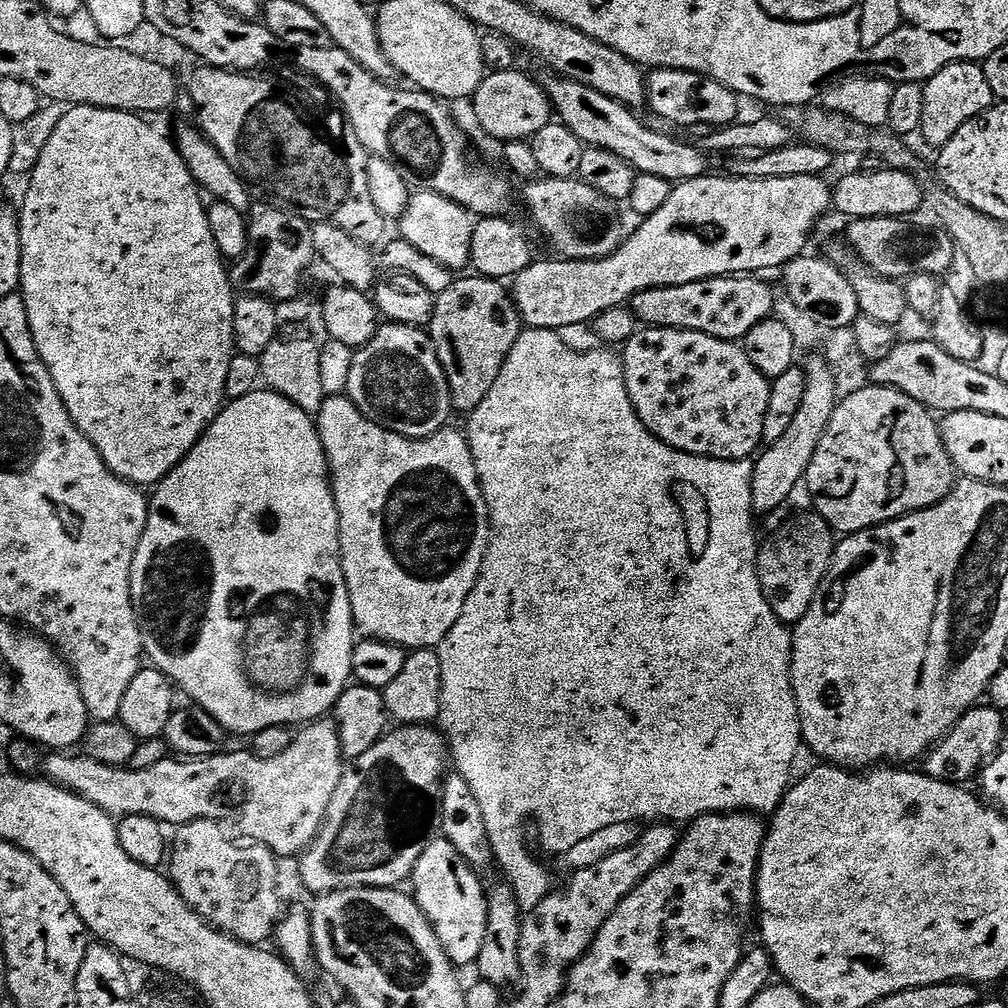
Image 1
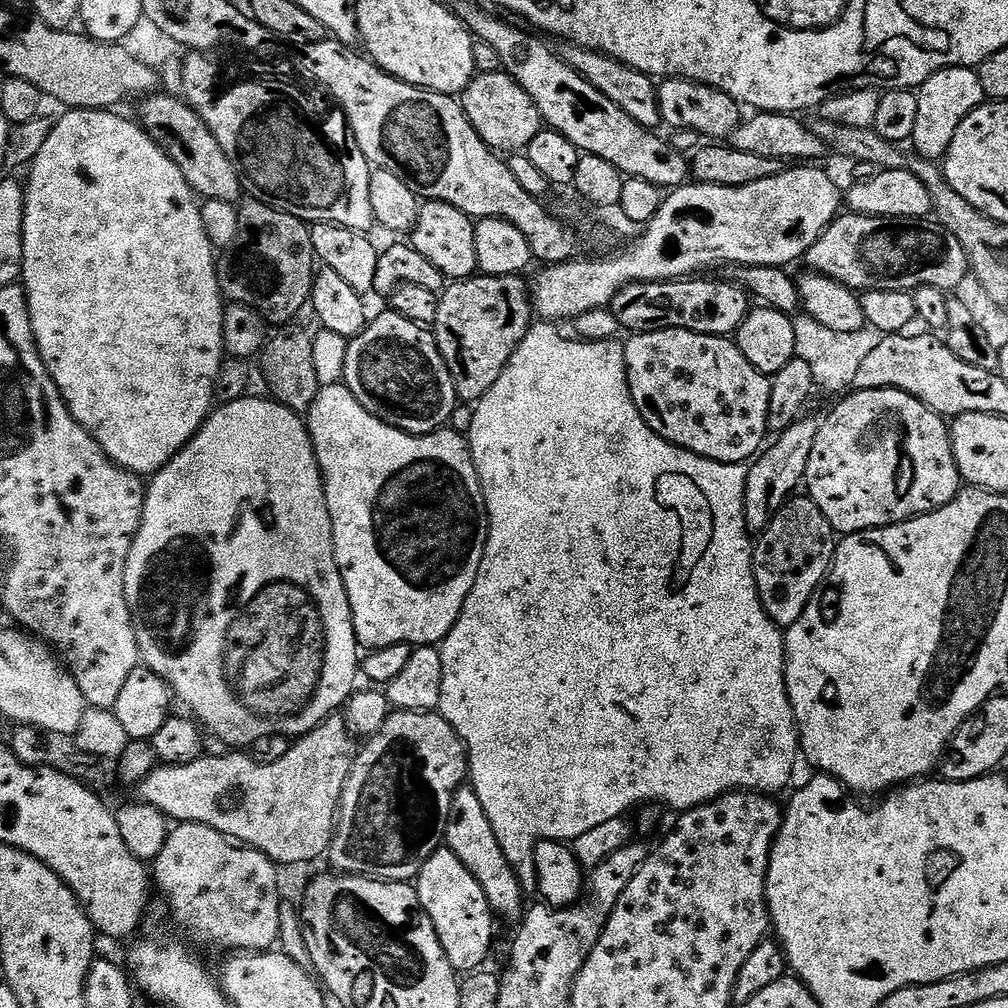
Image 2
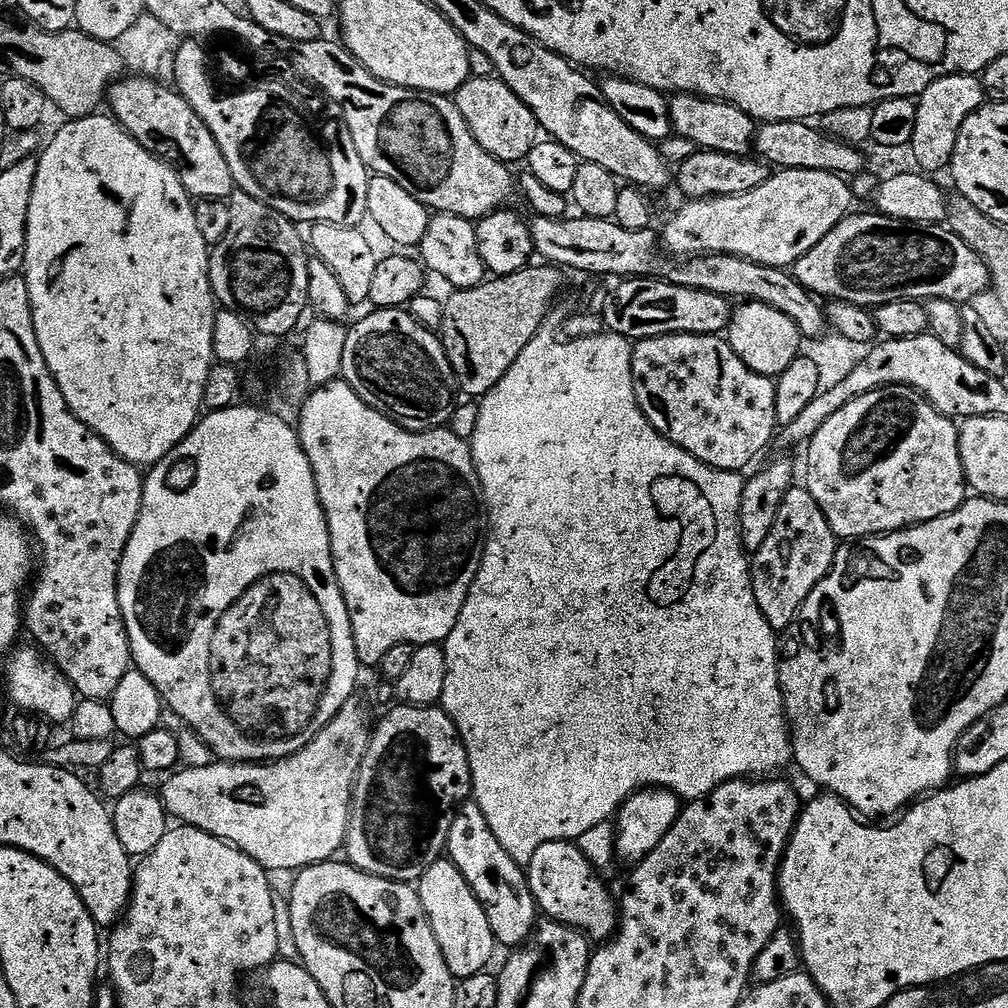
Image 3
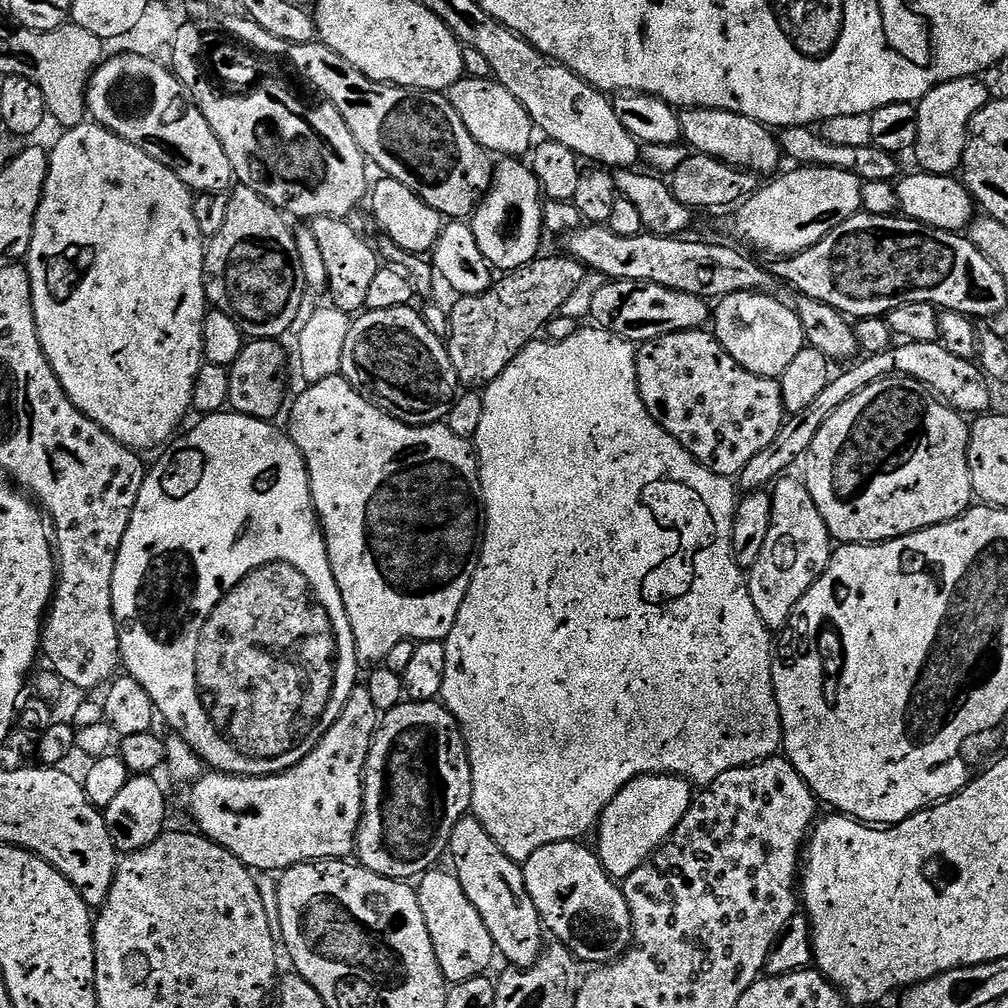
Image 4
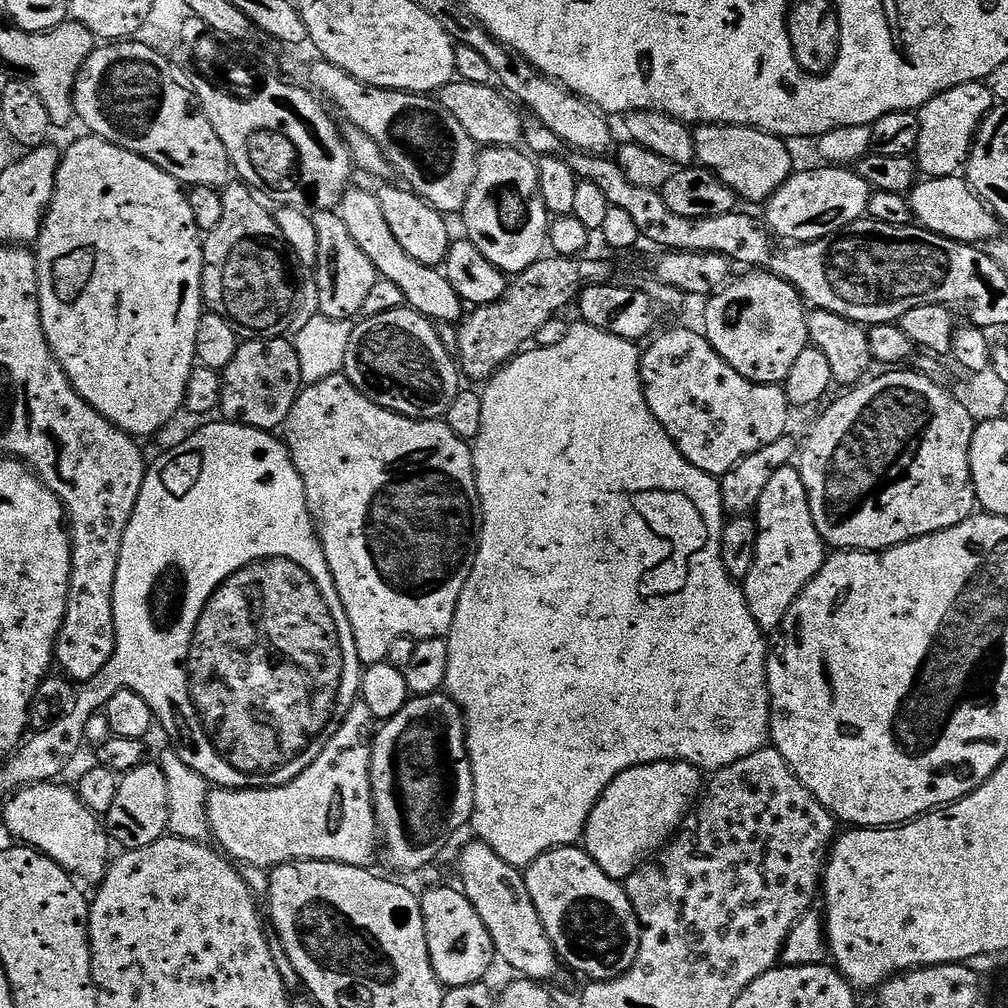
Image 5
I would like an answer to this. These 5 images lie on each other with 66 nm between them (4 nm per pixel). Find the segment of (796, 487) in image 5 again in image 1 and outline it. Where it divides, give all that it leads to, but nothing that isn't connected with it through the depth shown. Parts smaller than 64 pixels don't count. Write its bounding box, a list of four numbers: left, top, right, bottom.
[756,511,837,626]

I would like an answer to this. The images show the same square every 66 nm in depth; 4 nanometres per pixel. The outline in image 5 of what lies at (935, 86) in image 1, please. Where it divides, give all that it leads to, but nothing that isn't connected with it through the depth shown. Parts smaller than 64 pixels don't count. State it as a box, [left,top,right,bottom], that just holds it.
[914,80,994,177]

